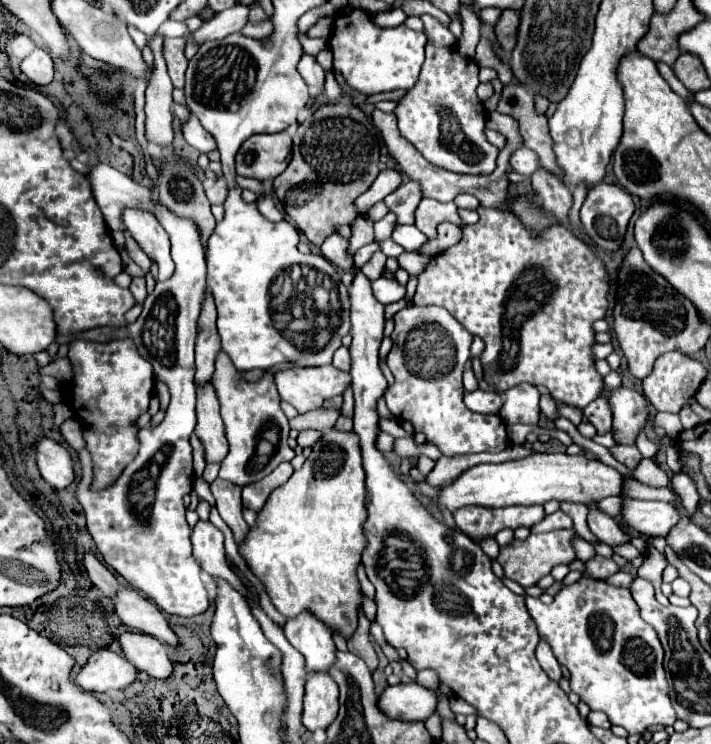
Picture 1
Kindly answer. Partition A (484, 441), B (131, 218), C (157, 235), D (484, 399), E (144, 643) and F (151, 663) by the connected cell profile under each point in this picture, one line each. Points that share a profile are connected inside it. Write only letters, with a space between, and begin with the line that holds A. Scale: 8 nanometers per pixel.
A
B C
D
E F

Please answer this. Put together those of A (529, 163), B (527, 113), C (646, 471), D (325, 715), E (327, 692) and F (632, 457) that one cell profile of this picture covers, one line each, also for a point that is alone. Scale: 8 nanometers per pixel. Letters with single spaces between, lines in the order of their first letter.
A
B
C
D E
F

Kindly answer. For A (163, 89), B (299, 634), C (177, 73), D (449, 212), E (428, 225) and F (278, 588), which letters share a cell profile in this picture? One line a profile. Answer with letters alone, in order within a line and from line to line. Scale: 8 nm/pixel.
A
B
C
D E
F

